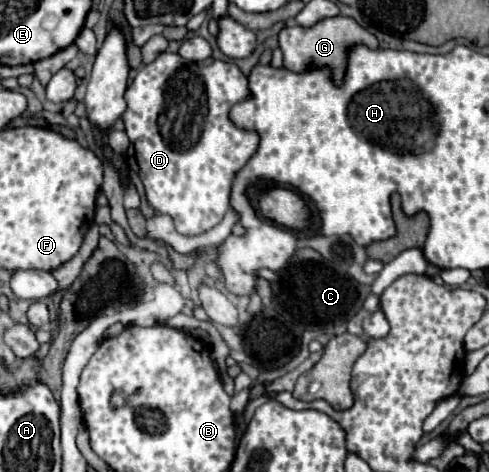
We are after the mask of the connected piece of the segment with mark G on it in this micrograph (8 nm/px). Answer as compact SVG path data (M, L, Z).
M345 16L325 18L311 28L289 24L279 34L279 46L281 46L281 52L283 52L283 66L287 70L309 72L313 68L329 68L335 86L339 86L341 80L343 80L343 74L345 74L345 68L347 68L349 48L357 46L357 44L363 44L367 48L379 48L377 38L371 32L363 30L353 18L345 18Z

